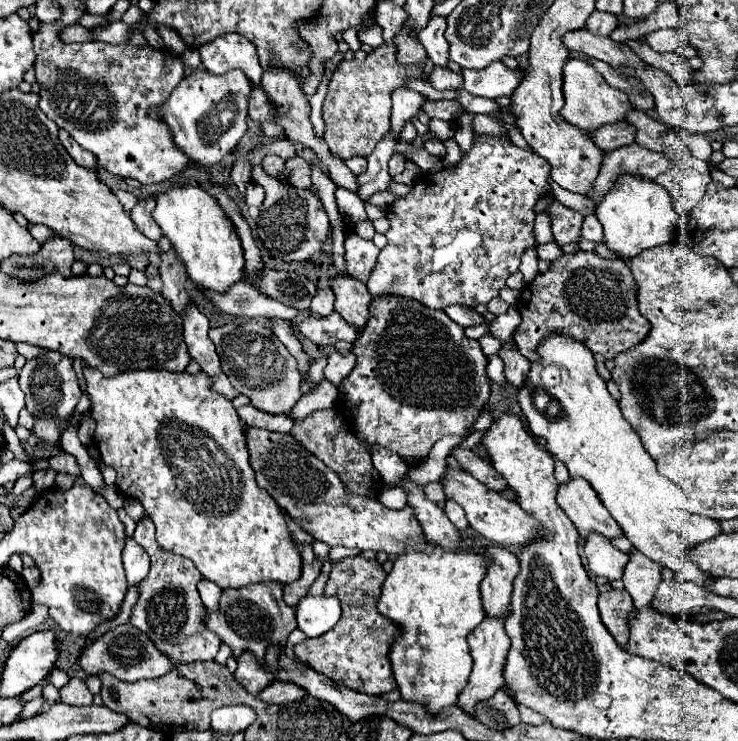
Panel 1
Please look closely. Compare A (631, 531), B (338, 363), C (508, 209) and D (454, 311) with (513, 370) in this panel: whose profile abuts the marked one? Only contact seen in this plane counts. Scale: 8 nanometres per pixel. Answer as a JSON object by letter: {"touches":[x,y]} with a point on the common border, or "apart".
{"A":{"touches":[524,375]},"B":"apart","C":"apart","D":"apart"}

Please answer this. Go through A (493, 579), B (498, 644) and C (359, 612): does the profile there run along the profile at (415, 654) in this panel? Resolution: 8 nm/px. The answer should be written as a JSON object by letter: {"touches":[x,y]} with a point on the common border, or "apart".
{"A":{"touches":[483,579]},"B":{"touches":[471,657]},"C":{"touches":[398,628]}}

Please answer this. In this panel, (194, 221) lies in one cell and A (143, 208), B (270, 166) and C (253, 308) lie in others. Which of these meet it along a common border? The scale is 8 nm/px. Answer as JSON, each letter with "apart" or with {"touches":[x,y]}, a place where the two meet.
{"A":{"touches":[154,218]},"B":"apart","C":{"touches":[224,292]}}

